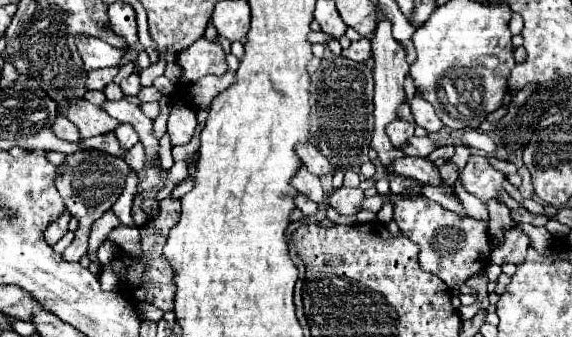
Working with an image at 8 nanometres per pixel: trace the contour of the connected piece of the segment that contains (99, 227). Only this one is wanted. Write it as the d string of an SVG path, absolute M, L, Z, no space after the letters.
M110 208L104 216L100 216L100 218L92 224L88 252L96 252L98 246L108 238L108 234L110 234L116 226L120 226L120 220L118 220L118 216L116 216L116 214L112 212L112 208Z

